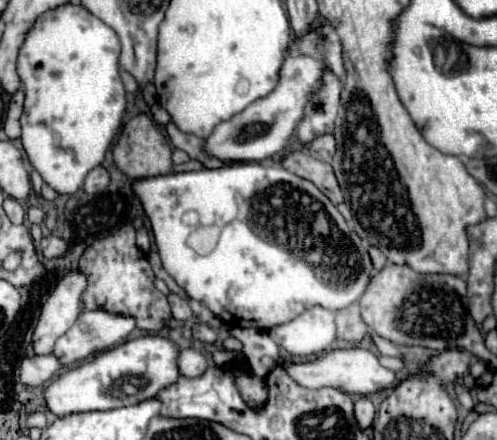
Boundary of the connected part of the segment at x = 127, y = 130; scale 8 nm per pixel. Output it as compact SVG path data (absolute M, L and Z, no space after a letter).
M146 114L132 118L122 128L122 134L120 134L112 154L114 154L114 164L118 166L118 170L124 172L130 180L142 180L142 178L170 174L172 166L174 166L170 142L160 134L160 130L154 126L154 122Z

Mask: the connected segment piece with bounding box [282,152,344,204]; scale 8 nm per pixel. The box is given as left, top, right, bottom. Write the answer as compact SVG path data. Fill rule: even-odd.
M290 152L284 160L282 166L290 172L294 172L300 178L306 178L310 182L314 182L334 204L344 202L342 190L338 186L338 180L332 172L332 166L328 162L316 160L306 152Z

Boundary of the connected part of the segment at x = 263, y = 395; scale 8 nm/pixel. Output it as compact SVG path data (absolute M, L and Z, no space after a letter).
M242 374L242 376L238 376L236 382L238 382L242 398L246 400L246 404L250 408L260 410L266 404L268 390L266 390L266 384L258 376L254 376L254 374Z

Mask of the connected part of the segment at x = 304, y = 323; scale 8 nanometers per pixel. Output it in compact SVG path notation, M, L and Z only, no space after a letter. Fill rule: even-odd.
M314 306L298 318L268 330L270 338L292 356L322 354L336 340L334 312Z

